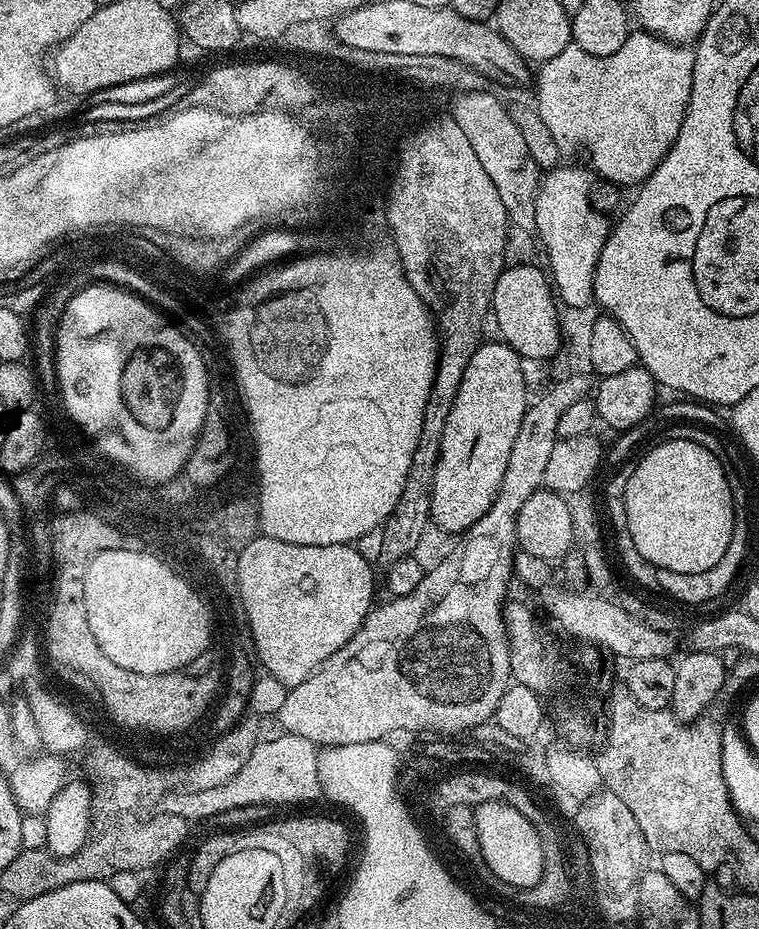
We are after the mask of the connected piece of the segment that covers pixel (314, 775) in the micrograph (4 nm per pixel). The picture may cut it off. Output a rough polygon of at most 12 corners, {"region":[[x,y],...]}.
{"region":[[260,740],[234,778],[191,789],[191,821],[321,797],[317,745]]}

